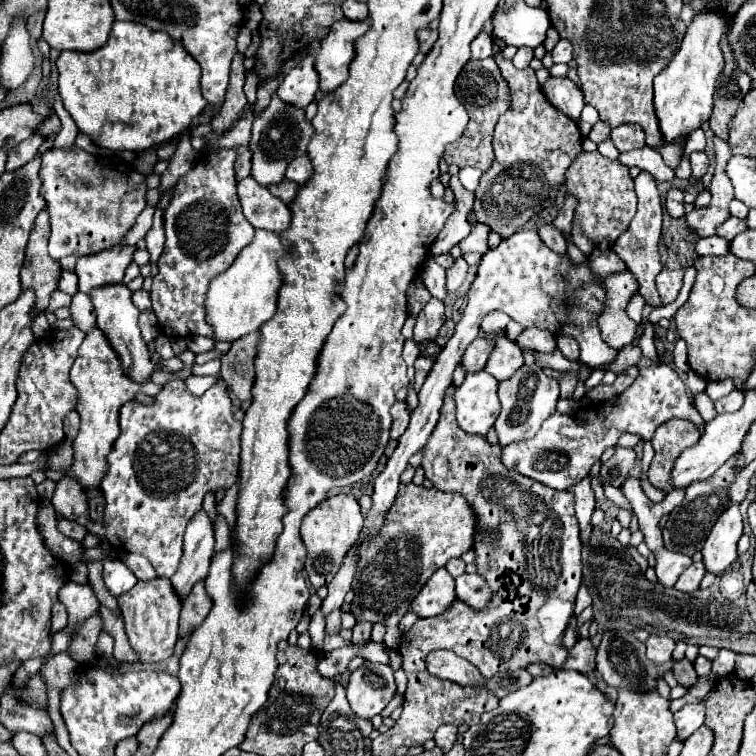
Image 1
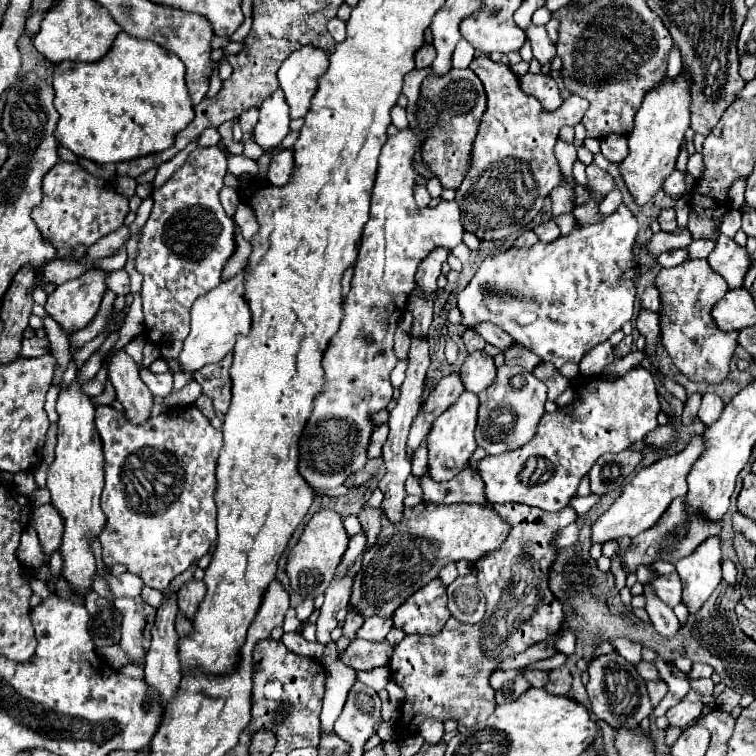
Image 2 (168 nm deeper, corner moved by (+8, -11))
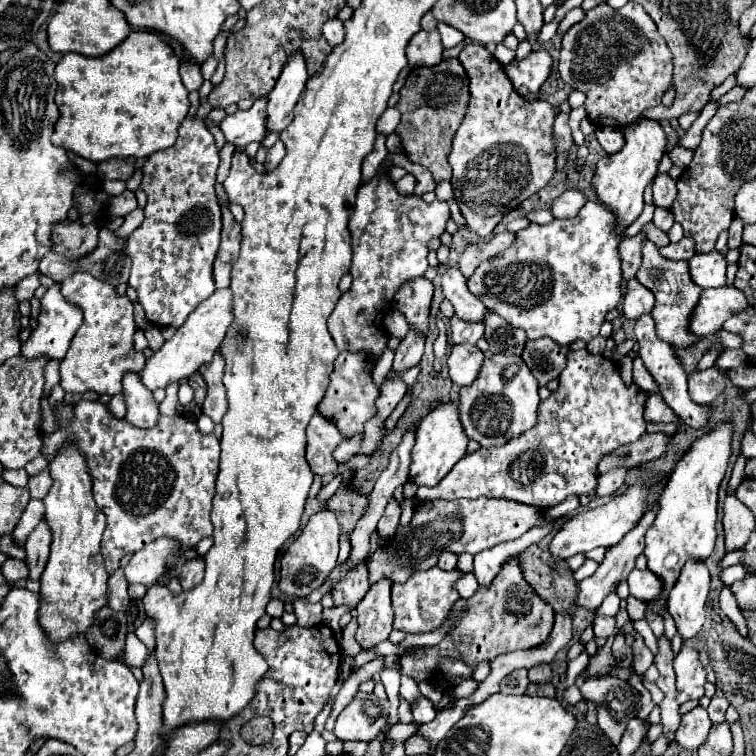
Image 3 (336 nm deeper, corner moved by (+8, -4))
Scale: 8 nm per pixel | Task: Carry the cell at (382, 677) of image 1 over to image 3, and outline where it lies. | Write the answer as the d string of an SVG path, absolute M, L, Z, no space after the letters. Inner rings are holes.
M358 692L334 724L334 736L340 740L372 742L382 732L388 732L388 700L378 700L374 694Z

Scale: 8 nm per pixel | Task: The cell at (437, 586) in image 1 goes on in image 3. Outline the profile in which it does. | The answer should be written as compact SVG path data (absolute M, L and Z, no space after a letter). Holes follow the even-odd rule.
M432 566L428 570L412 572L412 576L404 584L392 584L392 608L394 608L394 628L410 634L432 632L436 630L446 616L450 614L454 602L460 598L456 592L456 580L462 576L462 570L454 568L450 572Z

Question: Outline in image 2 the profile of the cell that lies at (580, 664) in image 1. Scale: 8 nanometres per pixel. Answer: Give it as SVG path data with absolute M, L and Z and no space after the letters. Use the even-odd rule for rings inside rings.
M558 667L550 671L550 681L546 683L546 691L552 691L554 695L570 695L572 689L572 675L568 667Z

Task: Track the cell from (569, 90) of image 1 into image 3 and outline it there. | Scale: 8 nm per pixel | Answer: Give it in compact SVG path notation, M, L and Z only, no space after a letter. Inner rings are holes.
M540 48L540 50L530 52L526 58L514 58L510 64L504 66L504 70L514 90L520 96L526 96L528 92L538 94L540 86L550 74L550 66L552 66L550 54L544 48Z

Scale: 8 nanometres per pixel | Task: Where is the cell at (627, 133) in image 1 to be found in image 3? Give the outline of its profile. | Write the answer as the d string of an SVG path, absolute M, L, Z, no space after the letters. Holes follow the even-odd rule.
M600 126L600 128L596 128L596 138L598 138L600 146L608 154L614 154L614 152L618 152L624 146L624 134L622 134L620 128L614 128L614 126Z

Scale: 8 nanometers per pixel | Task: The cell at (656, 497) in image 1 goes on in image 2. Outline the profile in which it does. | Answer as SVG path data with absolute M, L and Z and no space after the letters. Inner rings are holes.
M694 435L690 443L676 455L662 457L660 461L652 463L650 467L638 471L632 481L624 487L622 495L614 501L614 505L592 525L592 541L594 543L606 543L610 539L620 539L624 535L636 537L640 531L646 531L660 519L660 515L668 509L670 501L676 497L684 497L688 493L688 471L692 469L692 463L700 457L700 451L704 451L704 437Z

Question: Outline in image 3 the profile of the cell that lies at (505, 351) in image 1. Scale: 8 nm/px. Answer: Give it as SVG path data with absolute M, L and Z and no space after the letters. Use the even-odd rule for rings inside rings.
M454 344L448 356L448 372L454 384L468 386L476 380L476 372L480 372L484 354L478 346L472 344Z

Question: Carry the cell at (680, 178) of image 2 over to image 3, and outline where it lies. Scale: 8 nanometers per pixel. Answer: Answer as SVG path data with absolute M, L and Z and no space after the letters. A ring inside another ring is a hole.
M660 174L660 176L656 176L652 188L654 188L654 194L652 194L654 206L670 208L676 198L676 182L668 174Z

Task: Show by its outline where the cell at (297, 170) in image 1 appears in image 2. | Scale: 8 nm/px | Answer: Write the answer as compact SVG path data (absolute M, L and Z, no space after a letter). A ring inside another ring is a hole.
M286 149L282 153L278 153L268 169L268 179L272 185L276 187L284 187L288 183L288 179L292 177L292 167L294 167L294 155L292 149Z

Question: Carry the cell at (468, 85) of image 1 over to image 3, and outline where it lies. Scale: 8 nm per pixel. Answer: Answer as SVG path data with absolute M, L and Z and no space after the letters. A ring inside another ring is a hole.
M446 58L432 68L414 68L400 90L400 100L396 108L400 110L402 118L396 126L396 134L406 156L414 164L428 168L436 182L450 180L452 176L452 168L448 166L448 152L452 148L454 132L464 120L468 100L468 76L458 58Z

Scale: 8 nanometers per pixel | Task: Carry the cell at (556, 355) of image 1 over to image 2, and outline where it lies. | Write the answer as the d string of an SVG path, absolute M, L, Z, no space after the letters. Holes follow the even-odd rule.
M514 343L508 351L504 351L504 355L506 355L506 365L520 365L530 373L542 363L542 359L538 355L534 355L520 343Z

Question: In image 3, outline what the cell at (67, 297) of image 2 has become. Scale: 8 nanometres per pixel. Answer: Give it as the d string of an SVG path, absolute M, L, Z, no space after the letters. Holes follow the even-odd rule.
M54 284L52 288L48 288L48 292L42 296L42 306L40 306L40 316L38 316L38 326L32 328L32 334L30 338L22 344L22 352L20 356L24 358L48 358L48 360L62 360L68 352L68 344L72 342L76 330L80 328L80 322L82 322L82 314L80 314L80 308L68 304L62 294L60 294L60 288L58 284Z

